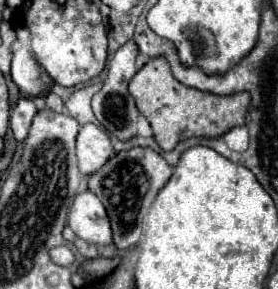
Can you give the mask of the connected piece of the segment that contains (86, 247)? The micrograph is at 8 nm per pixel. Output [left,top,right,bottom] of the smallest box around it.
[73,239,97,259]

